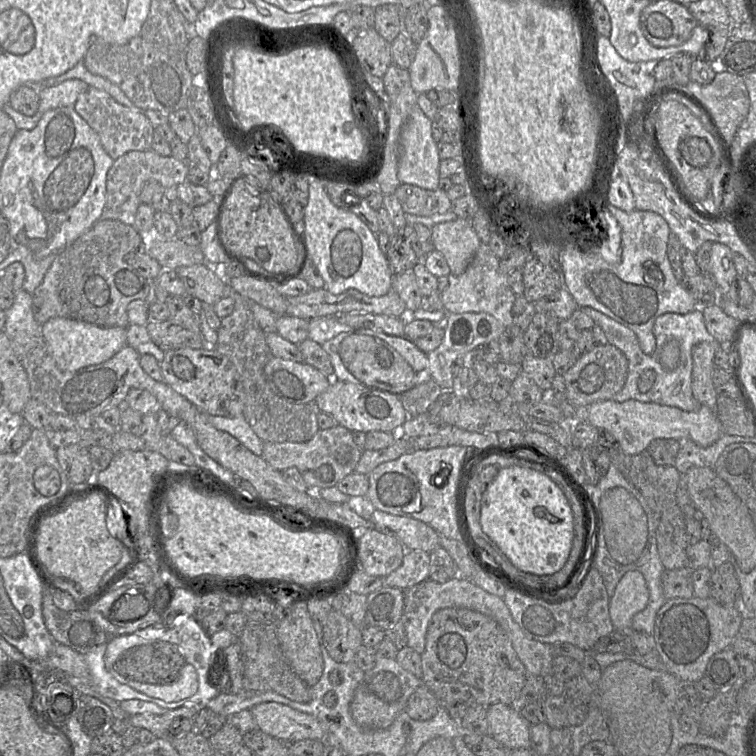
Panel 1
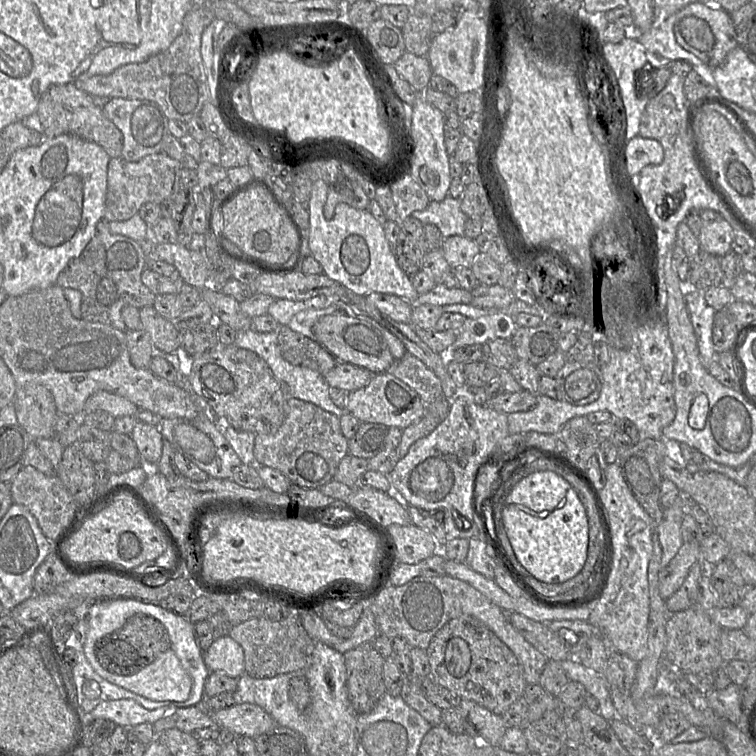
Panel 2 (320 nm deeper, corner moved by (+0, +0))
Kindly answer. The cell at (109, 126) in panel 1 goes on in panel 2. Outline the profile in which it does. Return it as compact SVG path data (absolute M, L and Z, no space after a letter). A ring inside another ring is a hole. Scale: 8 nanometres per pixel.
M112 98L103 106L103 111L122 133L123 147L121 158L127 161L138 161L147 155L162 151L163 142L170 133L168 119L156 103Z

